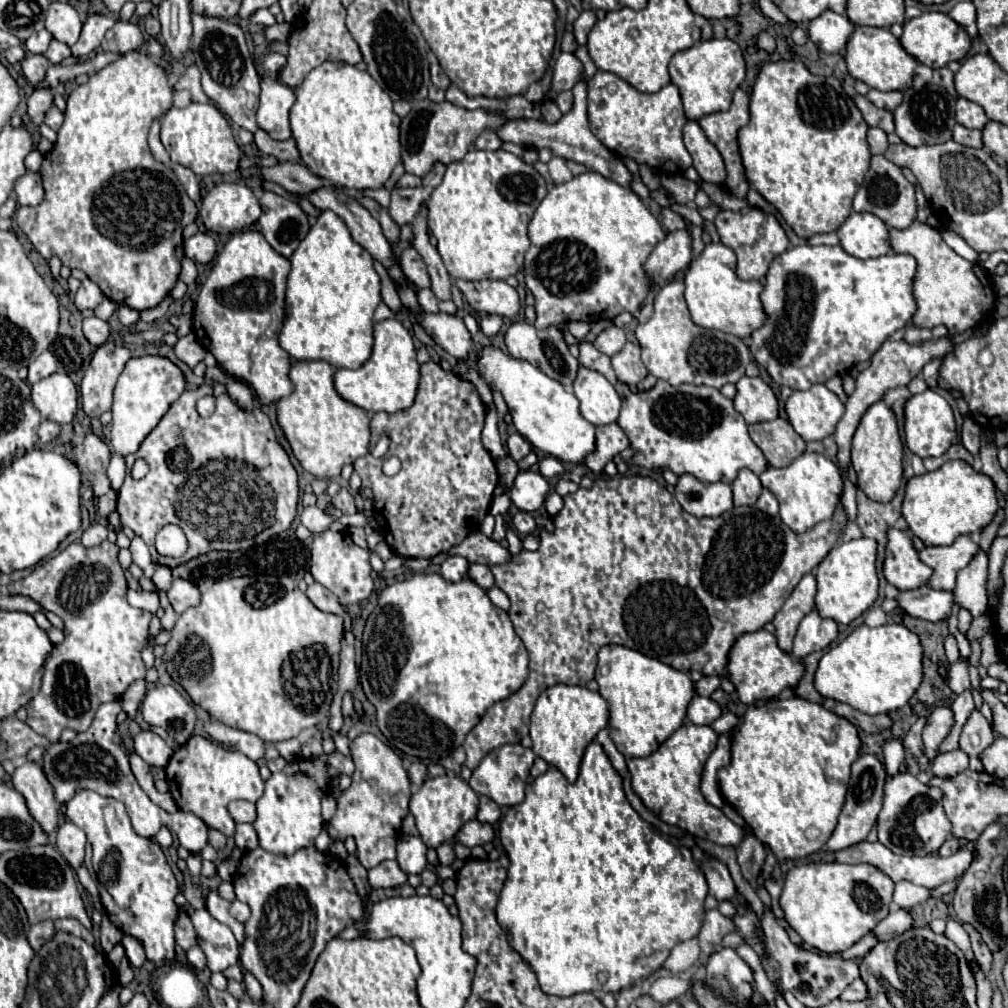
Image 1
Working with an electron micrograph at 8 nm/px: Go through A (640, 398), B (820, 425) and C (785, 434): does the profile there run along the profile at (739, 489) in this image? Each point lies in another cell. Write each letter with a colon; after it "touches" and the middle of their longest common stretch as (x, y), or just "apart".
A: touches (747, 469)
B: apart
C: apart

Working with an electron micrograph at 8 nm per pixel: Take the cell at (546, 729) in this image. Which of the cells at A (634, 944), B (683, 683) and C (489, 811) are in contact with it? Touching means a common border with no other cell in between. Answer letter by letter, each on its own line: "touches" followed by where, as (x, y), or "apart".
A: touches (579, 767)
B: touches (608, 706)
C: apart

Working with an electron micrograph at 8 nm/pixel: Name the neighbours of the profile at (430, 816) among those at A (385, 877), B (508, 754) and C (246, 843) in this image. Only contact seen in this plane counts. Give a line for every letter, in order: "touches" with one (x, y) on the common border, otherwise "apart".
A: apart
B: touches (473, 789)
C: apart

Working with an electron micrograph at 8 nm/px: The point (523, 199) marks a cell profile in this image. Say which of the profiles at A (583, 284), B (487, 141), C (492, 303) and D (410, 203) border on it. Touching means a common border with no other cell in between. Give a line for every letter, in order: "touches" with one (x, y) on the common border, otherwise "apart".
A: touches (527, 228)
B: touches (485, 150)
C: touches (479, 278)
D: touches (437, 186)

